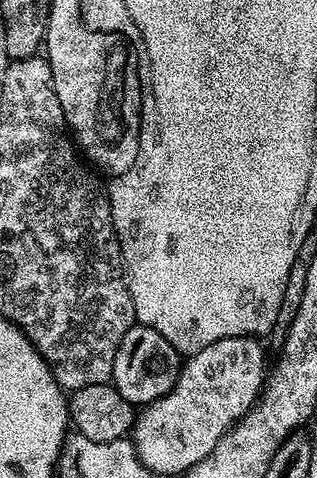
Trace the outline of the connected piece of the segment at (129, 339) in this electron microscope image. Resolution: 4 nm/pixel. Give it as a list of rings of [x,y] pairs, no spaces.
[[[135,325],[127,329],[127,333],[123,333],[123,341],[119,341],[111,382],[128,403],[153,403],[173,388],[181,372],[182,362],[180,350],[173,346],[170,339],[163,337],[163,333],[155,333],[155,329]]]

